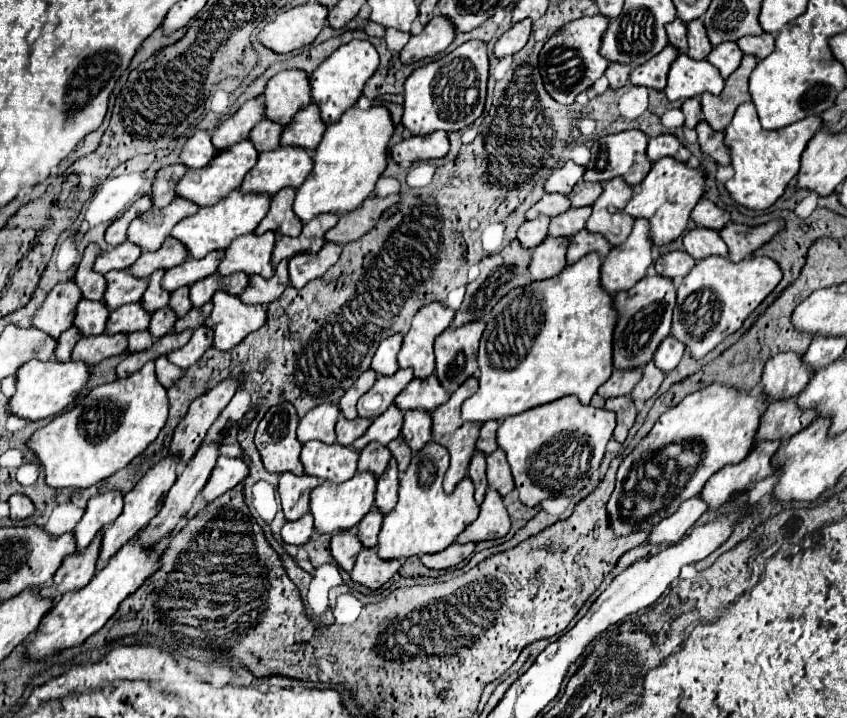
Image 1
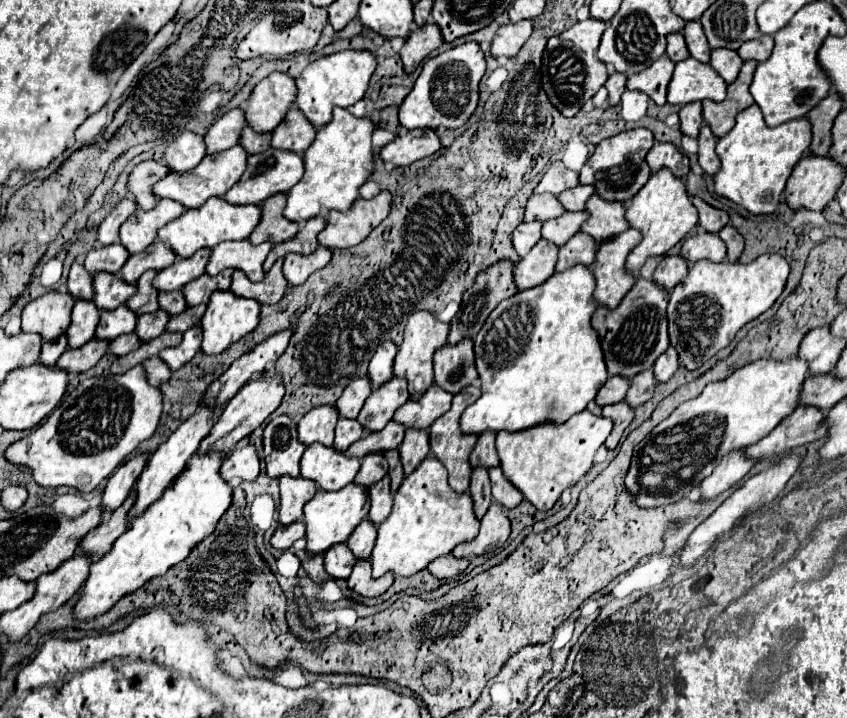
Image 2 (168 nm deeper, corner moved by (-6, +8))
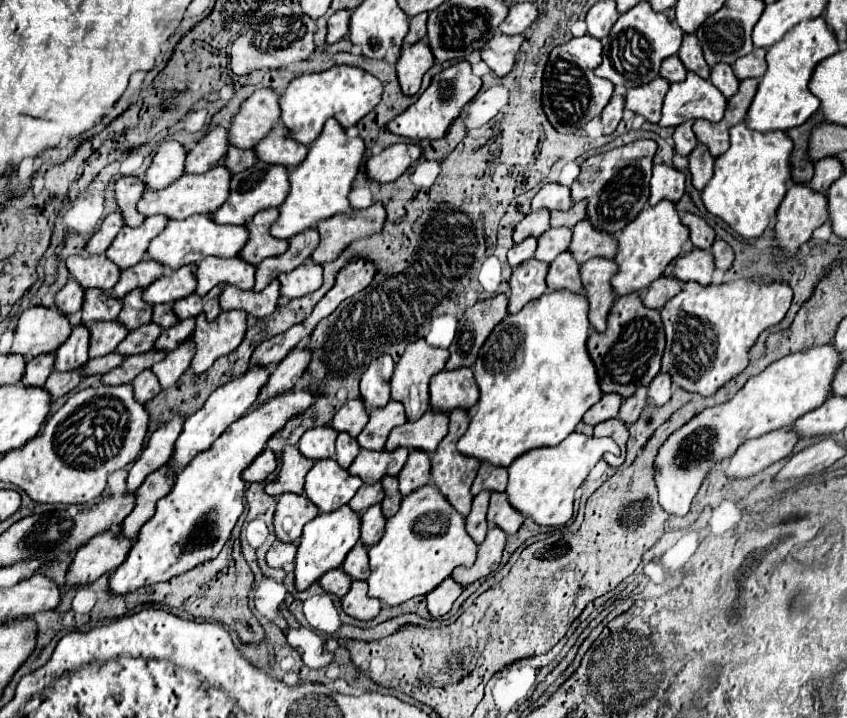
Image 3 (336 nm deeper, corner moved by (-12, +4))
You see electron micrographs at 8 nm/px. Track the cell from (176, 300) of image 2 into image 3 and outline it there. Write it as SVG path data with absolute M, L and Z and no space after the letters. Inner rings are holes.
M156 304L154 306L154 316L152 316L152 322L160 324L162 328L170 328L178 322L178 318L174 316L174 310L172 310L172 304Z

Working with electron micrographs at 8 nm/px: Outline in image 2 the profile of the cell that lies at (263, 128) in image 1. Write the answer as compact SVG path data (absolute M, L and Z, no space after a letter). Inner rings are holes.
M244 128L238 144L246 150L246 154L260 154L260 152L268 150L268 146L270 146L268 140L270 140L270 134L258 136L256 132L252 132L252 128Z

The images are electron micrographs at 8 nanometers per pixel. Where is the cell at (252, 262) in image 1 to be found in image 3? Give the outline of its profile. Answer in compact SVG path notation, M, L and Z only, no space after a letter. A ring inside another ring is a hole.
M220 256L204 258L198 264L198 272L196 272L196 278L198 278L196 292L200 296L204 296L216 284L234 284L242 290L252 290L254 288L254 272L256 272L256 266L246 264L244 260L238 260L238 256L234 256L234 258L220 258Z

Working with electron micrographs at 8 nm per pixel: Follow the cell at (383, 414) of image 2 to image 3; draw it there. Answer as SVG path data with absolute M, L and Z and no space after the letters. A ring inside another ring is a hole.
M390 400L382 408L372 408L370 420L358 436L358 444L366 450L382 450L390 430L404 422L406 422L406 414L402 404L398 404L398 400Z

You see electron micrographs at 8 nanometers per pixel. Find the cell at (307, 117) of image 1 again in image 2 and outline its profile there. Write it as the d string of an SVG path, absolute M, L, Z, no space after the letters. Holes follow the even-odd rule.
M290 108L284 120L272 132L270 146L278 150L302 154L312 144L314 136L316 136L316 130L312 128L312 124L308 124L308 120L304 120L304 116L296 112L296 108Z

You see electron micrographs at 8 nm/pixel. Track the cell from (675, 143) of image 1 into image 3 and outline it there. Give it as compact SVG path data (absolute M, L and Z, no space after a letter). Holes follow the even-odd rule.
M654 164L654 174L650 180L650 204L656 204L664 198L678 202L684 194L686 174L668 164Z

